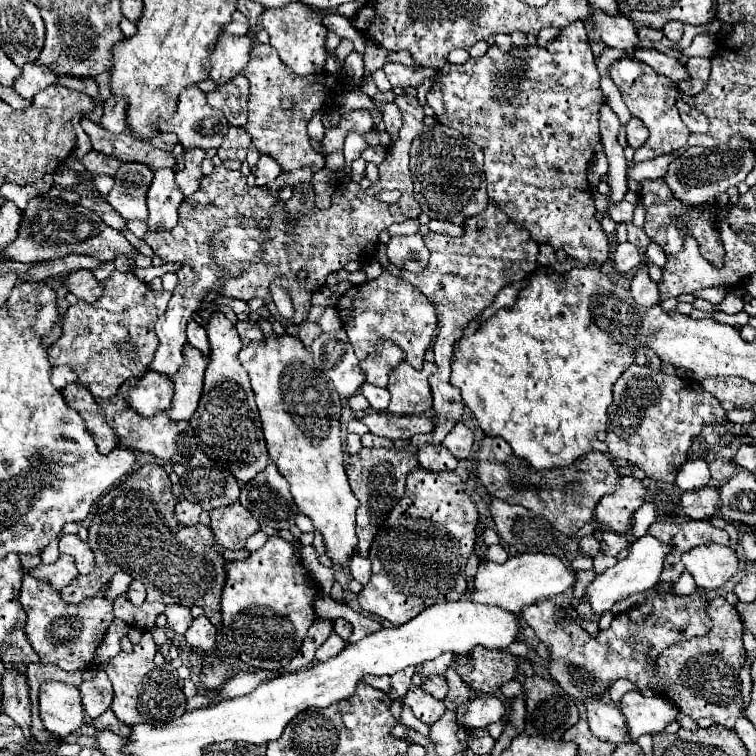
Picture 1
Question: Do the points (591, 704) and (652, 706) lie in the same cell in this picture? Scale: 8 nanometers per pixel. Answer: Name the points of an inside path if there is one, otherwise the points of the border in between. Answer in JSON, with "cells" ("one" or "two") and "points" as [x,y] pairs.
{"cells":"two","points":[[618,705],[622,715],[625,717],[625,724],[628,726],[628,733],[633,742]]}

